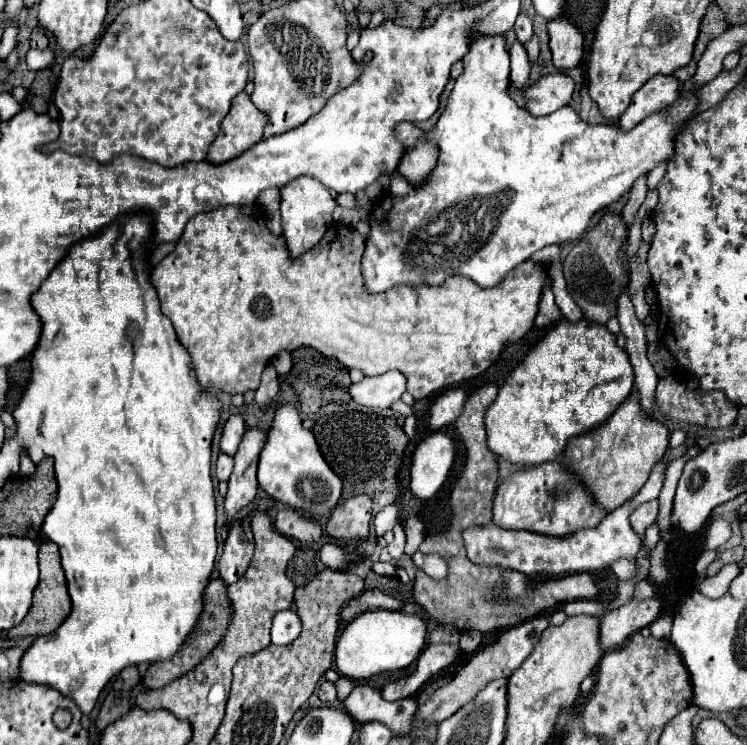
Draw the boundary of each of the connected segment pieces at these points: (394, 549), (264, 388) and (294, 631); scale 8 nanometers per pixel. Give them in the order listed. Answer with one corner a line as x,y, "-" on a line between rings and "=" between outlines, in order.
396,524
396,538
392,544
388,544
388,552
392,556
392,560
398,560
402,554
404,554
404,544
406,544
406,532
404,532
404,526
402,524
=
270,364
270,366
264,370
264,374
262,374
262,382
260,382
258,390
256,390
256,404
260,404
260,406
270,404
272,398
278,394
278,390
280,390
278,374
276,374
274,366
=
282,610
282,612
274,614
272,626
270,626
272,644
286,646
286,644
294,642
294,638
298,634
300,634
300,618
292,610

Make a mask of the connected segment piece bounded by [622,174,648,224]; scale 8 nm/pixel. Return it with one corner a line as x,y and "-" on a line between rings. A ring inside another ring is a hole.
648,174
640,176
640,178
634,182
632,190
630,190
630,200
628,200
628,204
626,204
624,212
622,212
622,216
624,216
624,220
626,220
628,224
632,222
632,218
634,218
634,214
636,214
636,210
640,208
640,204
644,202
644,196
646,196
646,192
648,192
646,176
648,176

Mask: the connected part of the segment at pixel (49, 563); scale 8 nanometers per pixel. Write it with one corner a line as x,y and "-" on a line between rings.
48,540
40,544
38,568
40,568
40,582
38,582
38,586
34,590
32,608
28,612
28,618
24,618
24,622
12,630
14,636
44,636
44,634
50,634
70,614
70,596
68,596
66,578
64,578
62,566
60,566
60,554
58,554
58,546
56,544
52,544

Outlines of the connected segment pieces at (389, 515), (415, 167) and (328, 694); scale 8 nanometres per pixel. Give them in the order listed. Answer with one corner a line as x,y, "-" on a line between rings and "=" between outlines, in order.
394,504
386,506
384,510
380,510
380,512
374,516
374,530
376,530
378,538
384,536
384,532
392,530
394,524
396,524
396,520
398,520
398,514
396,514
396,506
394,506
=
420,138
412,150
408,150
408,154
402,156
400,164
398,164
398,172
402,178
408,180
410,186
420,186
424,182
424,178
428,178
436,164
438,164
438,154
440,150
436,148
434,142
=
324,682
320,686
320,690
318,690
318,698
322,702
334,702
336,700
336,688
334,688
334,684
332,682

